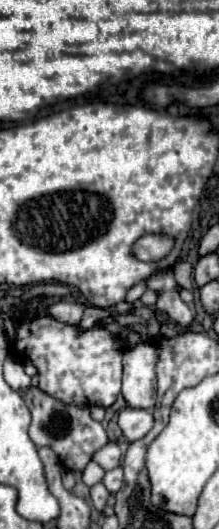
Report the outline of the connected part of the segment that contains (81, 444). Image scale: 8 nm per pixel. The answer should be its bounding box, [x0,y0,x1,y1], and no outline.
[23,386,109,472]

